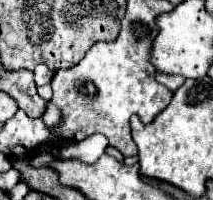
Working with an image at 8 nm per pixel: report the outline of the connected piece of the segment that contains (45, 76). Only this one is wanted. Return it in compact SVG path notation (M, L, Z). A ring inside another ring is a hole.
M38 64L38 66L34 68L34 80L36 80L38 86L48 84L48 82L52 80L52 70L50 70L46 64Z

